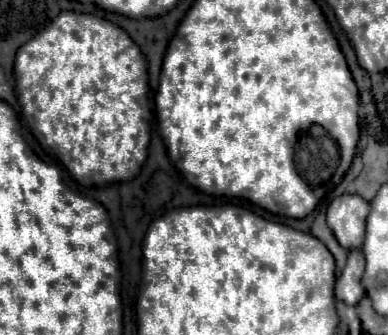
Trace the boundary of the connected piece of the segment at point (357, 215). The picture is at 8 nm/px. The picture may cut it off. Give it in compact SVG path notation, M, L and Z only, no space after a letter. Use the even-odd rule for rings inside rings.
M343 194L331 200L327 208L327 224L343 248L351 250L363 246L367 212L369 202L357 194Z

